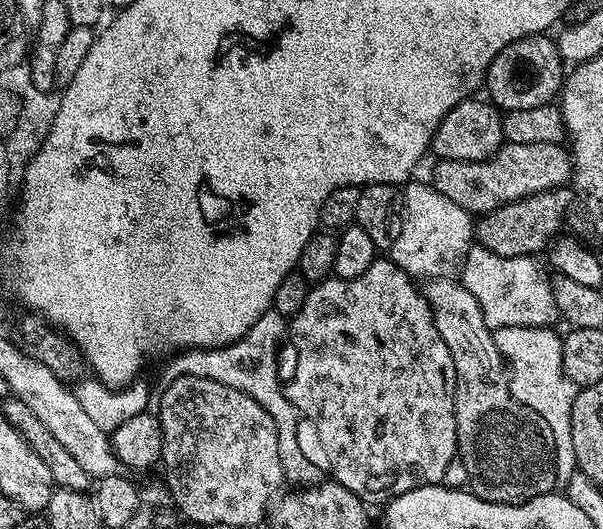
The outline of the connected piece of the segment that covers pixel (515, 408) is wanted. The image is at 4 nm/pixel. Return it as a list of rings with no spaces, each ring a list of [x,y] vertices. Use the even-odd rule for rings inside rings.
[[[455,278],[427,280],[423,284],[422,290],[424,300],[428,302],[432,310],[434,325],[438,329],[442,341],[446,341],[446,349],[450,349],[450,357],[454,361],[454,373],[456,374],[456,396],[454,397],[454,409],[456,410],[456,446],[462,465],[466,465],[468,487],[472,494],[491,503],[525,503],[539,495],[553,494],[555,487],[552,486],[556,483],[556,451],[552,448],[554,429],[549,423],[542,421],[542,417],[538,417],[538,413],[534,413],[521,400],[515,399],[510,393],[508,376],[506,374],[506,360],[500,354],[500,350],[494,345],[494,337],[492,336],[493,328],[486,325],[486,321],[482,317],[482,309],[478,305],[478,301],[474,301],[474,293],[467,291],[464,288],[463,282],[457,281]]]

